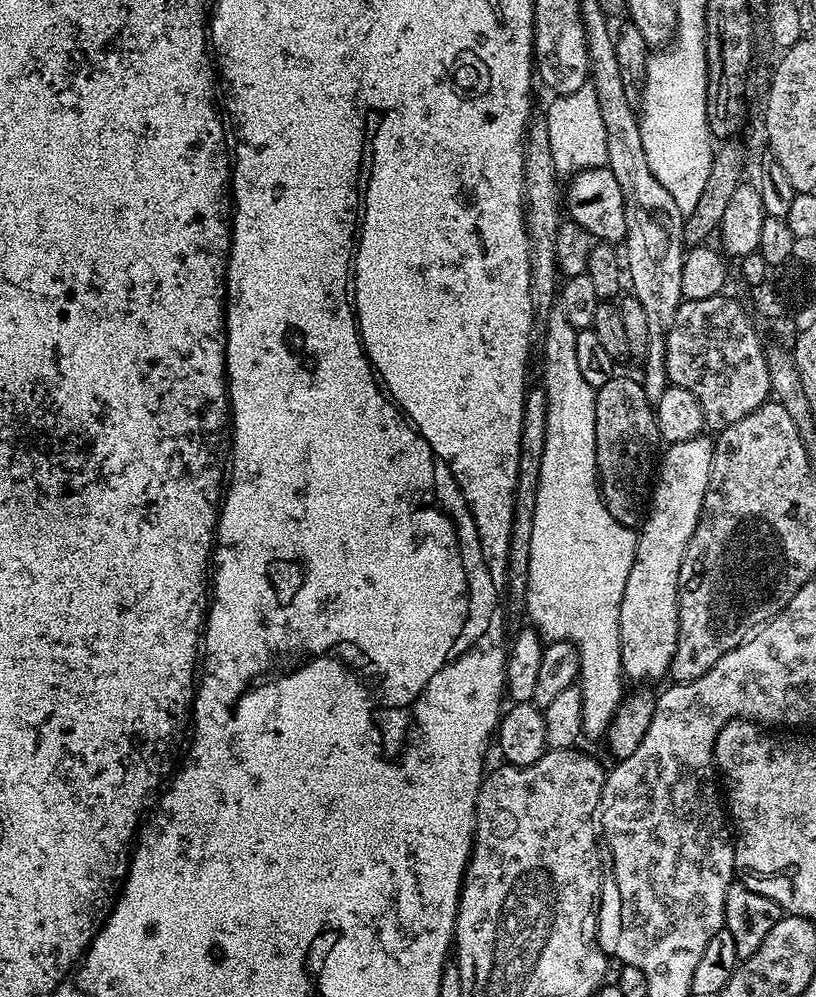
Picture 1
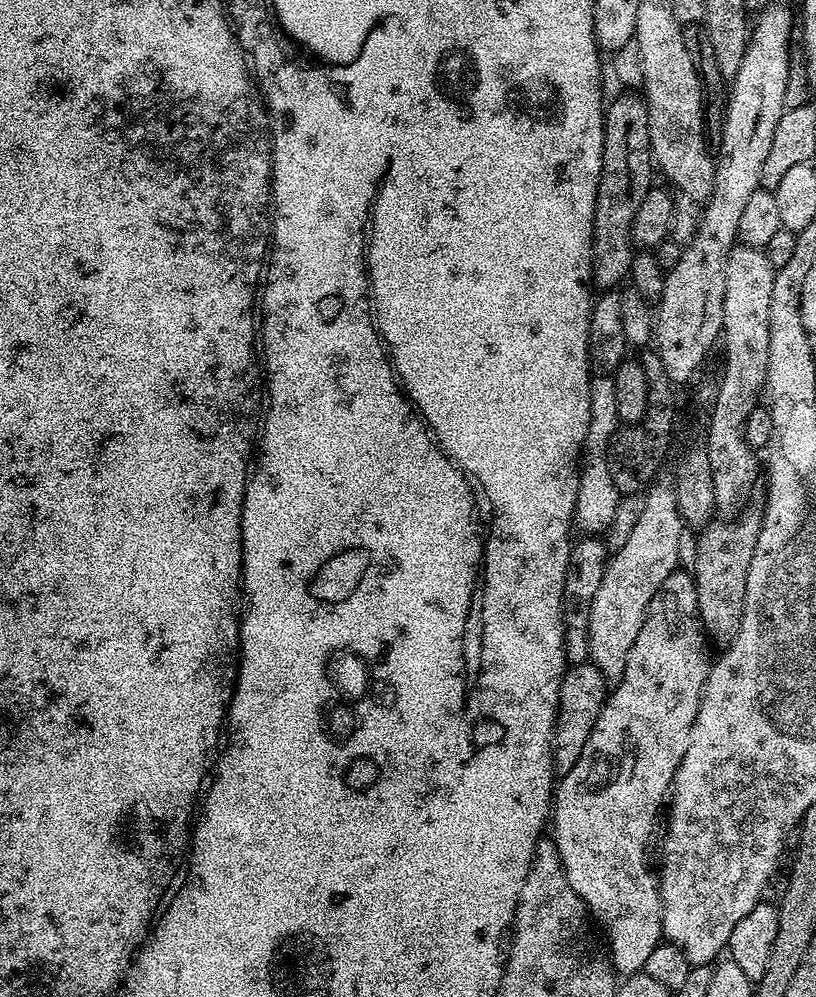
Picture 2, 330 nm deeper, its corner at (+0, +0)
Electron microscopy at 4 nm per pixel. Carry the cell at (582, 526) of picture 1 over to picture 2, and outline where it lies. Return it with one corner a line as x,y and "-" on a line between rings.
593,375
590,386
590,430
586,434
586,442
580,465
580,485
578,486
578,502
576,503
577,529
584,534
604,534
612,525
614,514
620,505
622,494
614,486
614,478
610,478
608,465
608,444
618,431
618,394
616,382
611,375

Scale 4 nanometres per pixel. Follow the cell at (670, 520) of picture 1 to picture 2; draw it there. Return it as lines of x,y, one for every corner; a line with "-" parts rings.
683,570
672,572
650,602
642,630
638,630
638,638
630,646
626,670
620,683
607,693
598,722
594,722
574,770
559,777
554,788
550,824
556,827
554,839
564,873
574,894
587,906
591,919
604,927
603,939
612,967
624,978
643,972
646,958
662,942
660,881
653,865
648,865
648,843
656,828
656,815
661,815
669,799
672,779
686,754
700,696
708,680
710,659
704,644
696,581

